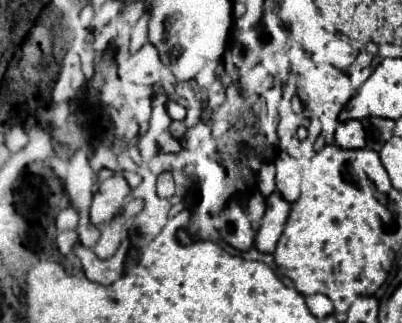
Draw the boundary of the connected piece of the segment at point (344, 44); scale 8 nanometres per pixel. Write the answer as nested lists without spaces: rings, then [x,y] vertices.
[[[336,37],[334,41],[330,41],[326,47],[326,53],[328,53],[330,63],[338,69],[348,69],[356,59],[356,51],[352,49],[350,41],[342,37]]]

